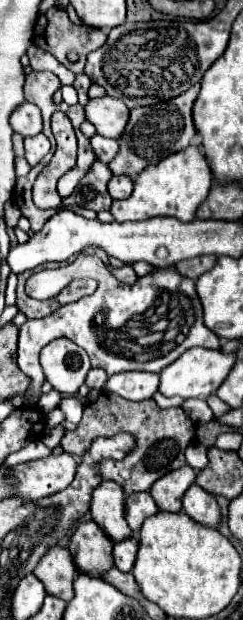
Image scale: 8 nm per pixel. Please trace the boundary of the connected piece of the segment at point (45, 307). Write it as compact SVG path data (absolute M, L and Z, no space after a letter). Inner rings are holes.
M30 271L30 273L26 273L26 275L18 275L18 301L16 301L16 305L18 305L18 309L22 311L22 313L26 313L28 315L28 319L40 319L40 317L46 317L48 313L52 313L54 311L54 307L50 305L50 301L34 301L34 299L30 299L26 293L24 293L24 283L26 283L26 279L32 275L34 271Z

